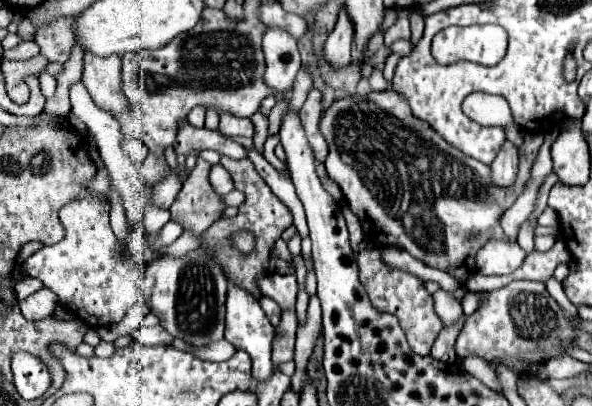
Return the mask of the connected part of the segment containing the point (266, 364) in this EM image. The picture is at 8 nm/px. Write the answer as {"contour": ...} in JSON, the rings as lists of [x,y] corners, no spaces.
{"contour":[[[229,286],[227,292],[227,320],[225,320],[225,340],[229,340],[237,350],[245,350],[253,360],[253,376],[259,380],[269,378],[273,372],[271,362],[271,340],[275,336],[275,328],[267,320],[259,302],[245,294],[245,290],[237,290],[237,286]]]}

